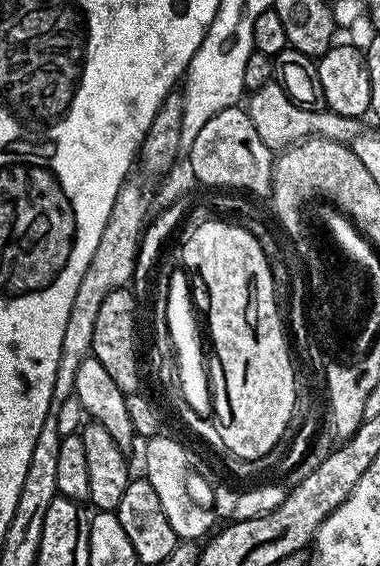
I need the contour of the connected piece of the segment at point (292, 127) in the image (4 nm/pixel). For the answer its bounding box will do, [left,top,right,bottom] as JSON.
[246,80,362,148]

